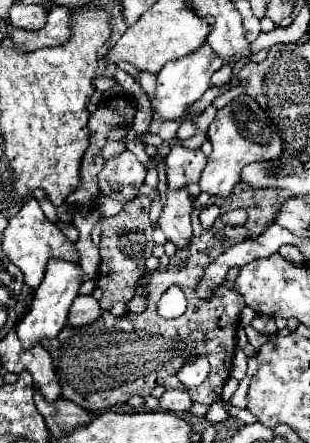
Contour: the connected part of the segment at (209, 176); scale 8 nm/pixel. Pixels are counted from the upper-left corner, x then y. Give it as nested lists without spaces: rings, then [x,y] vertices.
[[[240,95],[222,109],[218,109],[216,119],[208,129],[208,137],[214,149],[212,155],[208,157],[206,169],[202,171],[198,185],[200,191],[216,197],[226,197],[232,193],[232,189],[240,181],[240,171],[246,163],[270,161],[282,155],[282,141],[276,127],[270,123],[260,105],[248,95]]]

